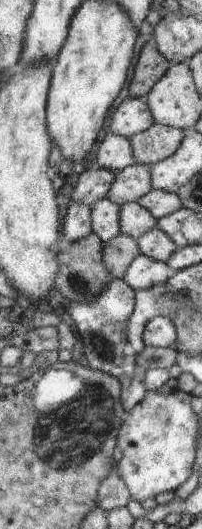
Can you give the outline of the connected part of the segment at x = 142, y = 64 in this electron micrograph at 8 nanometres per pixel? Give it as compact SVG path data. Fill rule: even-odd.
M149 41L141 52L130 91L136 98L146 99L169 73L172 63L154 41Z

